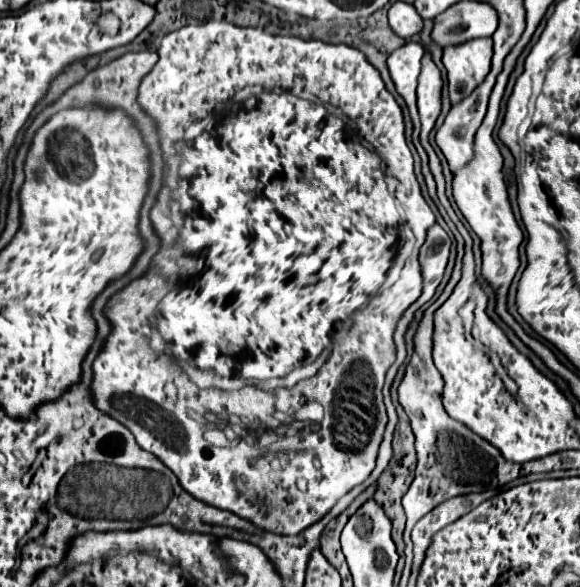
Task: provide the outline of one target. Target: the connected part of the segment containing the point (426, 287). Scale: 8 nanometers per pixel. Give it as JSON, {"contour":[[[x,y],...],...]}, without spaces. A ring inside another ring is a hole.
{"contour":[[[432,225],[426,233],[426,241],[419,250],[419,262],[422,275],[422,295],[418,297],[418,301],[414,301],[414,305],[410,305],[410,309],[404,311],[404,315],[398,319],[396,323],[396,331],[394,337],[400,333],[404,335],[408,323],[412,321],[414,311],[424,305],[426,301],[432,299],[436,287],[444,275],[448,263],[448,255],[450,255],[450,237],[446,235],[446,231],[440,225]]]}

